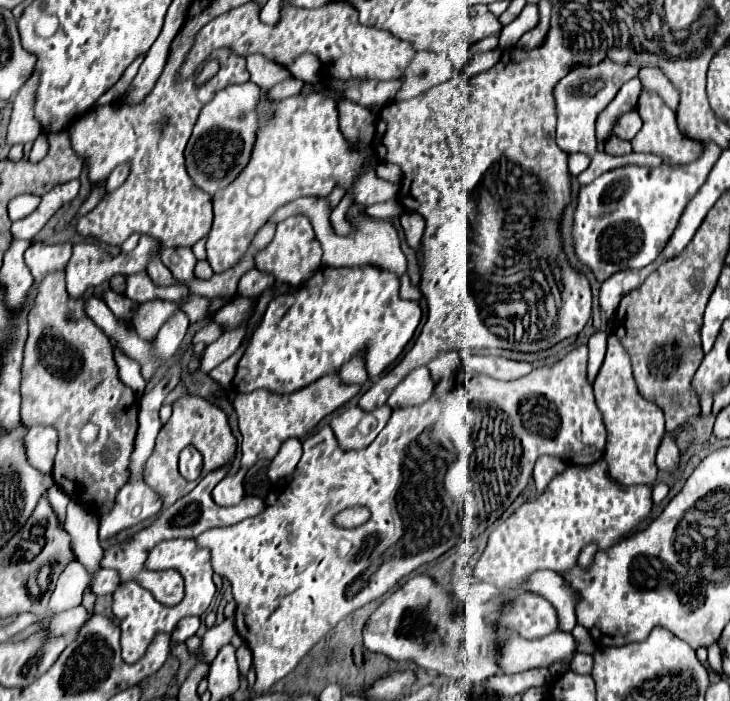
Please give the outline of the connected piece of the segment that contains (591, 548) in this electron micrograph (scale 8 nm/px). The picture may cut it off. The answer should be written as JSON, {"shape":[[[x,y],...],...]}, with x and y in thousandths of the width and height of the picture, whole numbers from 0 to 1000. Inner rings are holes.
{"shape":[[[808,776],[800,780],[796,785],[793,795],[792,795],[793,806],[799,809],[800,812],[807,810],[812,802],[814,793],[818,786],[819,786],[819,779],[816,779],[816,776]]]}

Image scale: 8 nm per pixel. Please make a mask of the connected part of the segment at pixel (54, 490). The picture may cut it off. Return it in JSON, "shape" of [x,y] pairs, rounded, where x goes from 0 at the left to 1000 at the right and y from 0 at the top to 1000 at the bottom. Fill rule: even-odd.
{"shape":[[[77,690],[63,702],[63,708],[66,708],[66,716],[68,716],[74,733],[79,736],[82,753],[88,753],[88,745],[90,745],[90,722],[93,722],[96,710],[93,710],[93,708],[88,705],[88,699],[82,699],[82,693],[77,693]]]}

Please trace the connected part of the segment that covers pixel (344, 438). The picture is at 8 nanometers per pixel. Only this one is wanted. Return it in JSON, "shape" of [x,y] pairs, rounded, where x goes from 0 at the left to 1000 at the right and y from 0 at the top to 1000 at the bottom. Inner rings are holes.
{"shape":[[[532,576],[518,579],[510,588],[499,588],[496,582],[485,579],[460,591],[452,599],[452,608],[471,642],[488,642],[488,639],[504,636],[521,619],[534,591],[537,591],[537,582]]]}

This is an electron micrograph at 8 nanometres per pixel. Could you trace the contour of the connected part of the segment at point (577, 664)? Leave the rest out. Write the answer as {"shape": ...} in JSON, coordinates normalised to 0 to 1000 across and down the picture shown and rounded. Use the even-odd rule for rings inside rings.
{"shape":[[[789,933],[789,939],[784,942],[781,956],[792,959],[792,961],[808,961],[811,959],[811,936],[808,933]]]}

